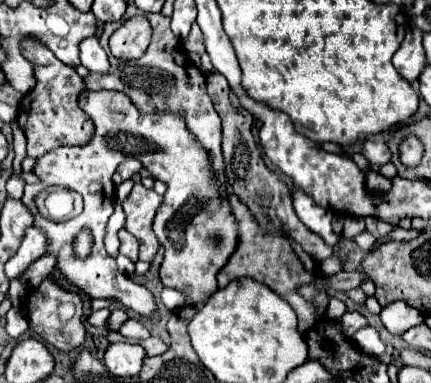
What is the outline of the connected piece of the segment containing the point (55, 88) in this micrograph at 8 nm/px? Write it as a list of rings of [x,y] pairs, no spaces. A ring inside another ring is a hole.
[[[26,37],[22,39],[20,47],[22,47],[22,55],[32,63],[36,75],[34,91],[24,95],[18,105],[20,109],[18,113],[28,113],[28,115],[18,115],[18,123],[28,137],[28,155],[42,157],[44,153],[56,147],[86,145],[94,135],[94,123],[78,105],[78,97],[86,91],[84,79],[72,67],[60,63],[44,43]]]

